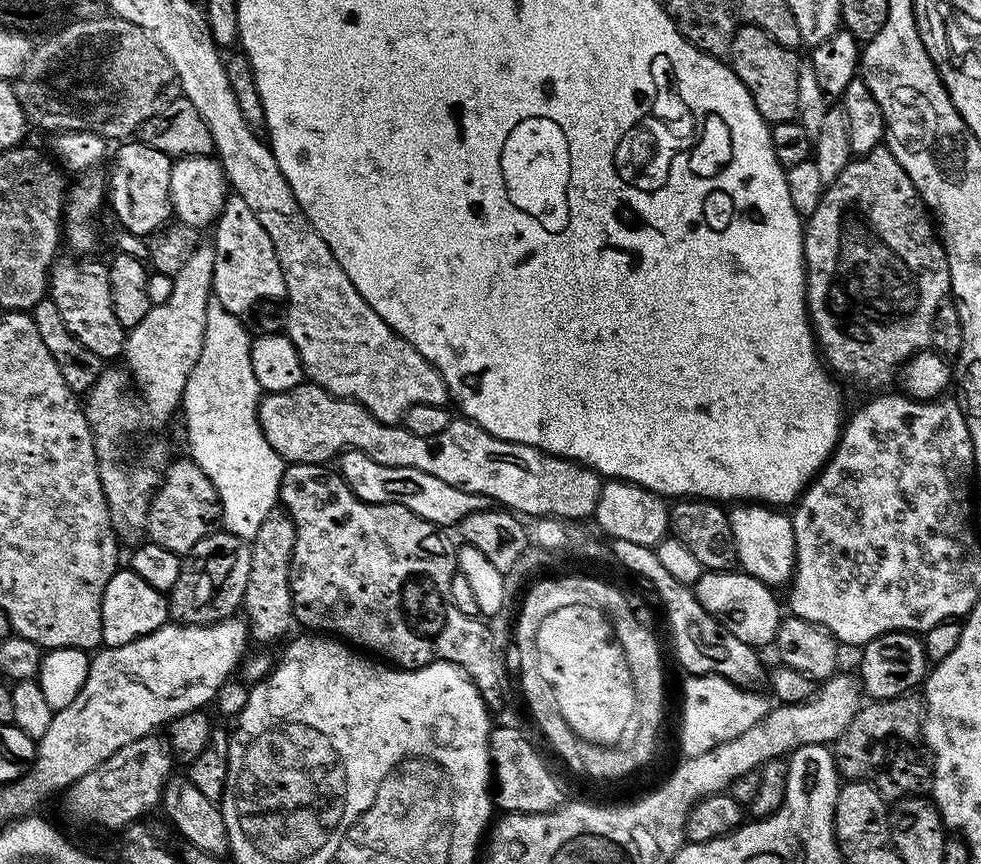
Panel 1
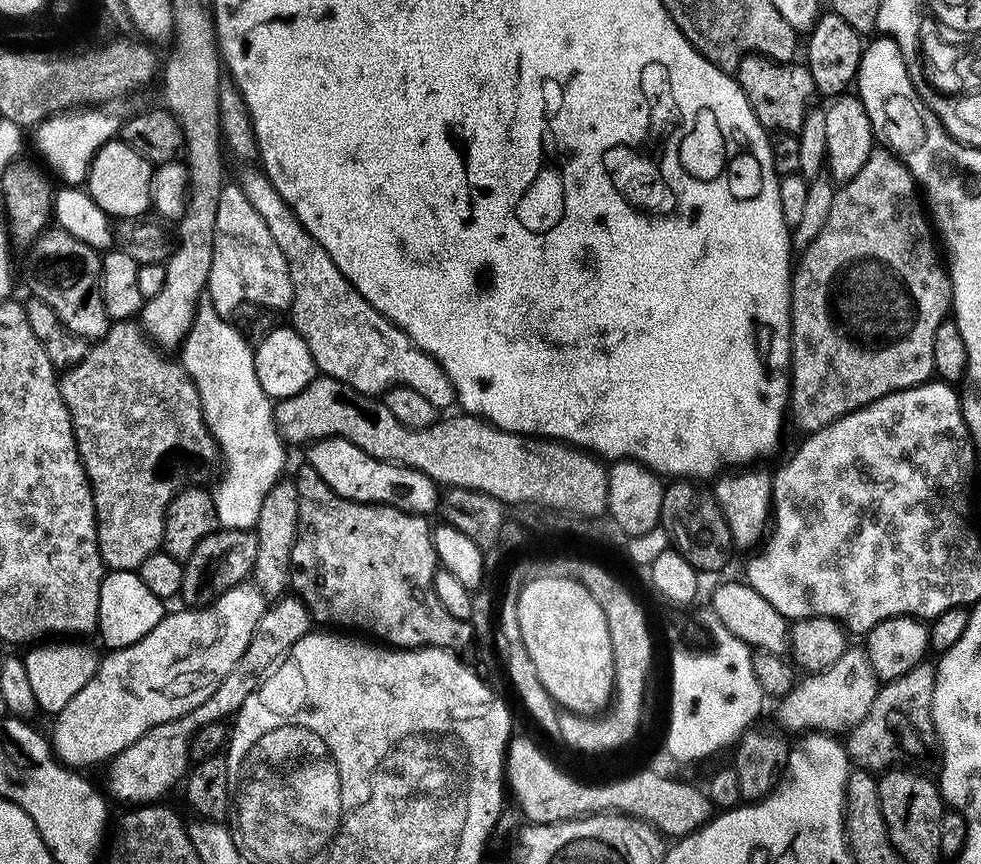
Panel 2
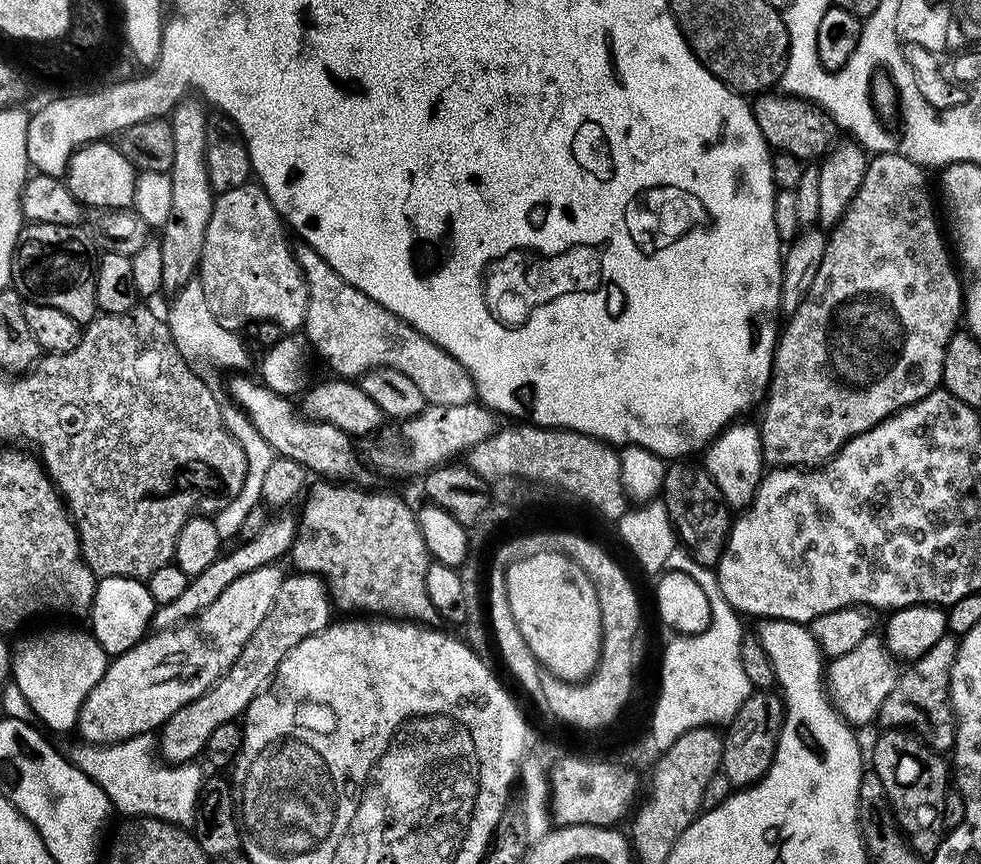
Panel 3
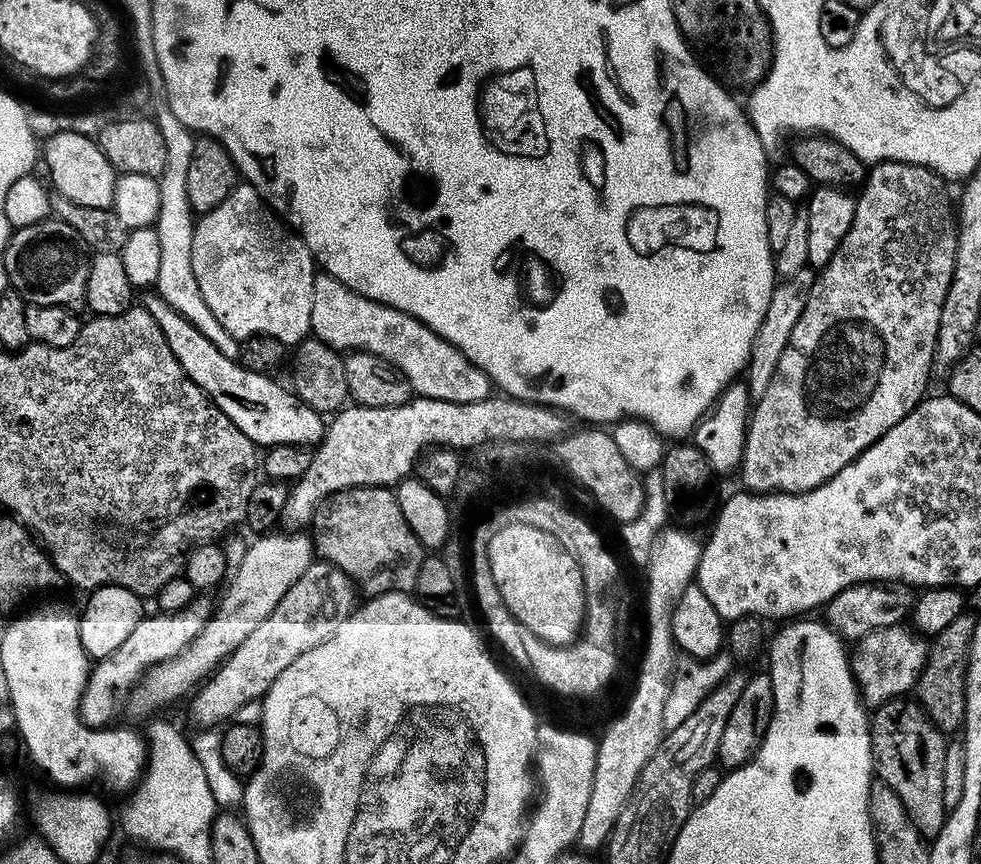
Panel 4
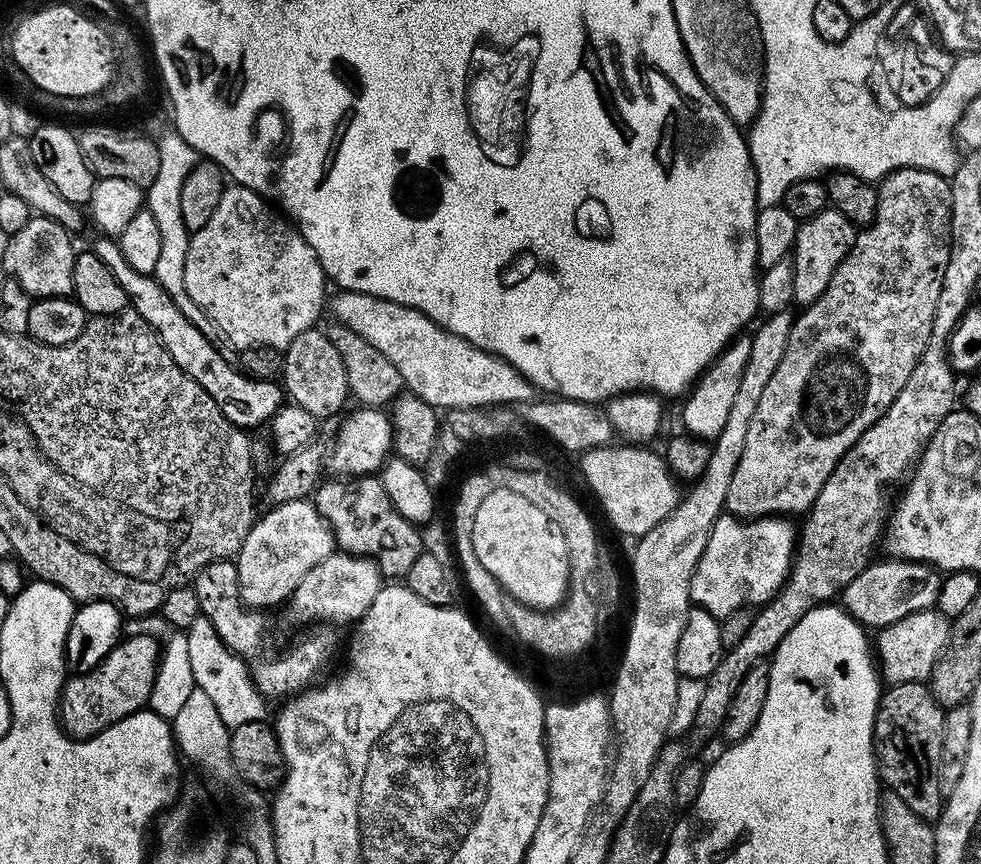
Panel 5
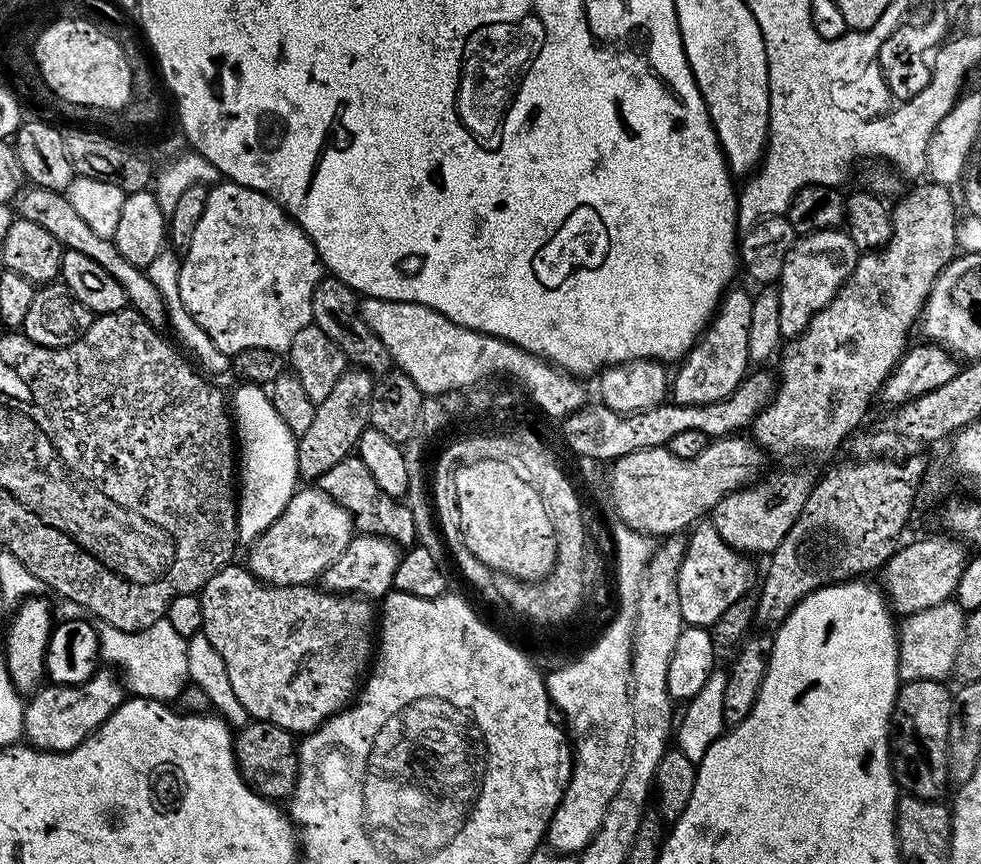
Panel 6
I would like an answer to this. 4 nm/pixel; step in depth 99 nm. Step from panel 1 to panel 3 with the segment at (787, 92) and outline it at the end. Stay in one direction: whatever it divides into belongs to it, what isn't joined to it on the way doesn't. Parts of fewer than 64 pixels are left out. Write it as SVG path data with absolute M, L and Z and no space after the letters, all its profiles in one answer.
M787 94L772 95L757 95L750 104L758 122L758 130L762 130L762 138L768 143L769 149L794 154L794 158L805 162L816 162L827 156L833 143L832 132L834 133L831 115L810 100Z

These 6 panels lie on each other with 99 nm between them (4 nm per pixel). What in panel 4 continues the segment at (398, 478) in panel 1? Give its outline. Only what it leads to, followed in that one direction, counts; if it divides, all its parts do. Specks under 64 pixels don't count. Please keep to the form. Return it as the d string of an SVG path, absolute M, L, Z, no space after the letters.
M148 294L142 300L142 307L158 322L158 330L162 330L162 338L166 338L166 346L174 350L174 358L178 358L178 366L189 376L193 382L212 399L250 438L252 443L263 446L265 449L273 448L276 444L293 444L299 448L311 449L319 444L324 436L326 420L319 412L315 412L306 402L296 397L295 392L284 388L278 381L272 380L271 375L263 376L254 370L246 370L240 364L239 359L233 358L227 352L220 352L206 334L198 330L178 310L174 310L158 294Z

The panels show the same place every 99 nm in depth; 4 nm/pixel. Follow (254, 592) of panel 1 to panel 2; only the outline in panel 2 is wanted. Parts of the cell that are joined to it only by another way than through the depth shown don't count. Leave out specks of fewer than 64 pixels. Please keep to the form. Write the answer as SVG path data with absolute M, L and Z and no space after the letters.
M281 478L270 486L262 506L258 510L255 534L258 538L258 558L254 558L254 570L250 580L265 598L279 598L289 591L288 568L292 565L292 547L296 541L298 522L298 486L295 479Z

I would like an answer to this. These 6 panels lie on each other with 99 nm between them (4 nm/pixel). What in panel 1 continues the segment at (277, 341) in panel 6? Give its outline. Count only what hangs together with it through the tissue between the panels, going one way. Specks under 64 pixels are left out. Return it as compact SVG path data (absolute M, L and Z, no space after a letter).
M232 194L224 201L224 208L214 221L216 237L216 257L214 258L214 274L212 275L212 294L214 299L222 302L226 310L237 314L248 311L249 306L259 300L280 300L284 296L284 279L282 266L278 266L278 254L274 254L274 242L270 242L270 234L262 230L262 222L254 218L250 206L242 202L242 198Z

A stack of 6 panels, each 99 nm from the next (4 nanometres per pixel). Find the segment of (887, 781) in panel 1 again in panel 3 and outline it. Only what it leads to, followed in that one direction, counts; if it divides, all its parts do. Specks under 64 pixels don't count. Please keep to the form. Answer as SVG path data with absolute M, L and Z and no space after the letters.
M945 634L922 654L922 658L911 661L908 668L899 673L896 677L894 690L890 690L886 702L882 702L879 723L884 723L883 727L888 730L911 730L919 736L928 747L941 754L951 753L956 746L956 714L952 710L952 699L950 698L950 670L954 670L954 658L960 649L960 641L951 634Z

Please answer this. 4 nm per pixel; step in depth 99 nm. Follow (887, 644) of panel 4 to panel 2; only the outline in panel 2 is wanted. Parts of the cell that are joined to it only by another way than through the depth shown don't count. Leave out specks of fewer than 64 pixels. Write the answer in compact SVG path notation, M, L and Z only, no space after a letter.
M852 646L842 654L842 658L838 658L838 662L834 662L834 666L830 666L830 670L805 675L803 679L793 684L788 693L779 697L777 704L780 705L776 708L776 720L781 724L779 727L785 733L823 732L825 734L847 734L852 731L854 726L858 726L858 722L862 722L862 718L866 718L866 714L870 714L870 706L874 706L877 687L878 681L868 661L867 651L863 647L856 648L856 646Z

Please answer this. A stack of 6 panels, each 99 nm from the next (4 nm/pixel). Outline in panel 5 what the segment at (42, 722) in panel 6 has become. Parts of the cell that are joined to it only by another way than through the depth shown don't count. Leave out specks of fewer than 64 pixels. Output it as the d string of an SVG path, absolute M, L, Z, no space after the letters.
M132 634L129 640L128 637L121 639L120 643L114 646L114 650L110 650L110 654L106 654L106 658L98 662L98 666L94 666L89 672L82 672L65 679L64 688L60 692L58 709L61 728L75 739L86 740L114 726L122 718L141 711L148 703L154 686L154 678L160 670L161 651L162 644L157 637Z

